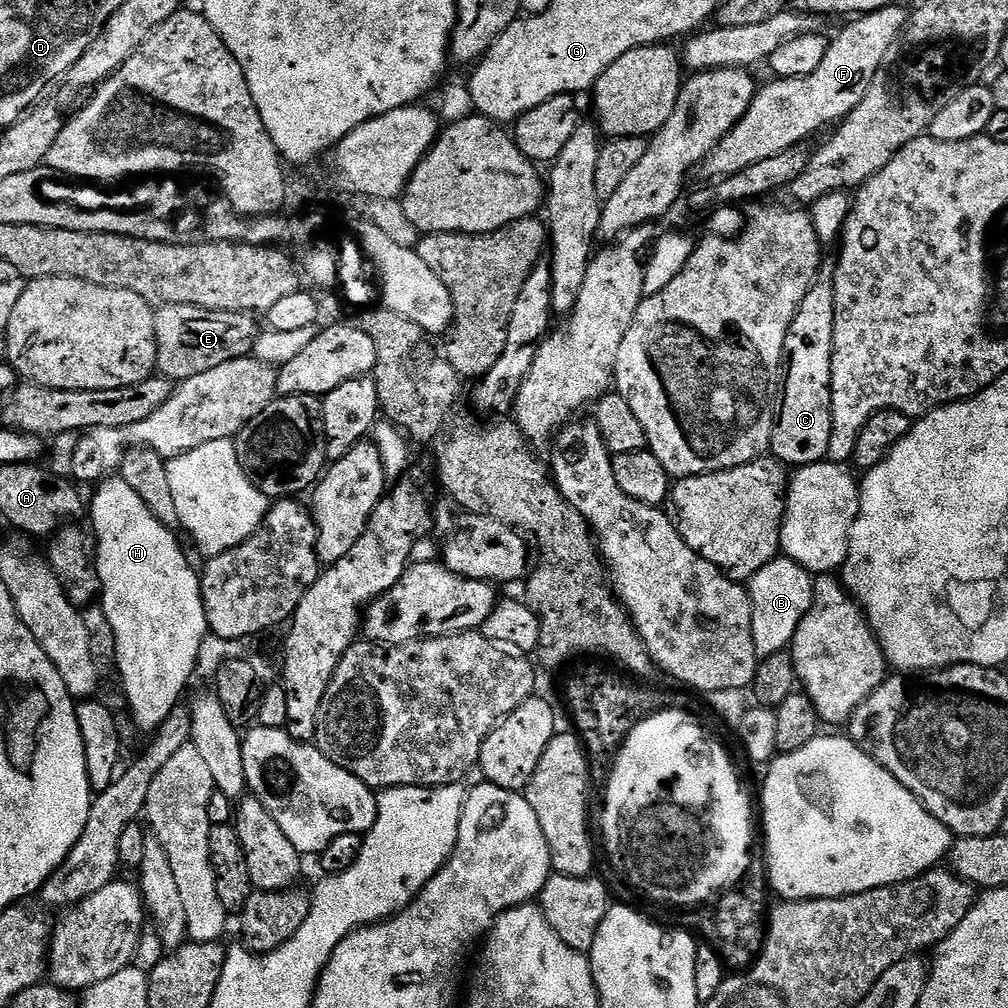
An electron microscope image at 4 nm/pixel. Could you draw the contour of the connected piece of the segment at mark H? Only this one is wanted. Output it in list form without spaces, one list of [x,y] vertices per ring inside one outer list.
[[[105,478],[95,485],[96,493],[92,496],[92,524],[91,531],[94,533],[96,541],[96,565],[98,566],[98,574],[100,580],[100,605],[105,610],[108,622],[112,625],[112,630],[116,636],[116,665],[117,675],[122,678],[122,688],[127,697],[128,706],[132,712],[132,718],[135,724],[145,733],[151,734],[156,731],[157,726],[166,718],[166,714],[170,714],[170,710],[174,710],[177,704],[181,703],[184,687],[188,684],[188,679],[192,676],[192,671],[196,668],[196,659],[200,656],[200,647],[204,644],[204,635],[209,635],[208,619],[206,618],[206,610],[204,609],[204,599],[200,593],[200,576],[192,569],[190,561],[184,557],[184,552],[180,549],[180,544],[176,541],[177,533],[166,527],[162,522],[158,522],[158,518],[154,518],[154,514],[150,514],[150,510],[146,506],[146,502],[142,502],[142,498],[138,498],[138,494],[134,494],[134,490],[130,490],[130,486],[126,486],[126,482],[119,478]]]

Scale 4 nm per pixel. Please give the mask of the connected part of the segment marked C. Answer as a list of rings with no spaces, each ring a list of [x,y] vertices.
[[[821,267],[812,289],[806,298],[802,298],[802,306],[798,306],[798,314],[794,314],[786,334],[786,375],[782,380],[782,403],[772,429],[770,449],[771,455],[785,466],[819,464],[828,454],[832,433],[833,275],[831,267]]]

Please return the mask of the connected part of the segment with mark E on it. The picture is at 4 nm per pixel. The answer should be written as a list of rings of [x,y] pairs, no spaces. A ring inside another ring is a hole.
[[[166,304],[155,309],[156,314],[156,372],[165,380],[179,382],[194,378],[194,374],[206,374],[222,362],[237,360],[251,353],[256,345],[257,317],[246,312],[211,312],[205,308],[195,308],[185,304]]]

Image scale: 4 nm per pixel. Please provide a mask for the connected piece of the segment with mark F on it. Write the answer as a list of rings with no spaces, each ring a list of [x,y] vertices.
[[[899,3],[894,6],[886,6],[882,10],[868,12],[865,16],[857,16],[849,19],[848,24],[835,37],[829,39],[826,58],[814,70],[814,74],[806,74],[802,78],[779,78],[773,79],[773,84],[768,84],[757,91],[756,96],[750,102],[750,110],[736,125],[714,146],[714,150],[704,159],[702,172],[712,176],[708,178],[723,178],[733,176],[746,166],[754,166],[754,162],[763,162],[765,158],[774,158],[786,150],[790,150],[795,144],[804,144],[807,136],[815,134],[819,128],[824,128],[827,124],[835,125],[843,121],[844,117],[849,116],[856,107],[864,102],[864,95],[873,87],[876,75],[880,72],[880,67],[884,64],[884,59],[888,56],[888,51],[897,47],[900,34],[908,24],[909,9],[905,9]]]

